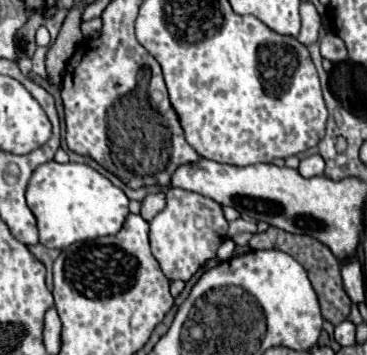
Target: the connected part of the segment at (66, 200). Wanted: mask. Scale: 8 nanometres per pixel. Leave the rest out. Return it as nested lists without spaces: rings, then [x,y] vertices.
[[[47,161],[39,165],[29,179],[25,199],[37,219],[39,243],[53,249],[65,249],[75,241],[113,235],[129,215],[127,195],[85,163]]]

